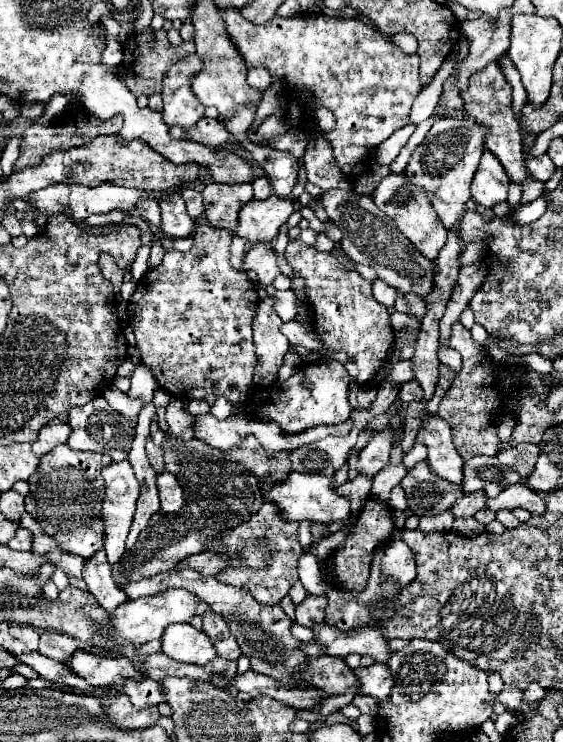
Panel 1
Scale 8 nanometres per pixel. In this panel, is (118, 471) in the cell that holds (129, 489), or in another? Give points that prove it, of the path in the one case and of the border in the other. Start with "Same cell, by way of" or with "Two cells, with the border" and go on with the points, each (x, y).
Same cell, by way of (131, 488), (128, 477)

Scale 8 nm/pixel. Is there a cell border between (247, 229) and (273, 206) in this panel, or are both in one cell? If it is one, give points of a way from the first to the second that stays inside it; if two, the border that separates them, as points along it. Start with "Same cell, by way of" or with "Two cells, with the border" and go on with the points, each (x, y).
Same cell, by way of (252, 229)

